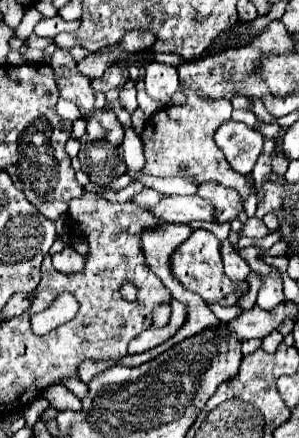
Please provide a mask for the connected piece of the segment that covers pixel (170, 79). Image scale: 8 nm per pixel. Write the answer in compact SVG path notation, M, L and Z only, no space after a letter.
M148 63L146 65L146 93L166 105L179 86L176 67L164 63Z

